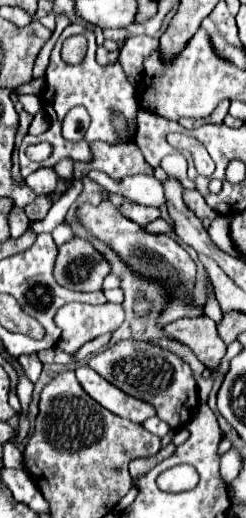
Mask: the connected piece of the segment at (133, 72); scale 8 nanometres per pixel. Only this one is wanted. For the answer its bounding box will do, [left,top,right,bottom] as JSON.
[118,36,156,84]

